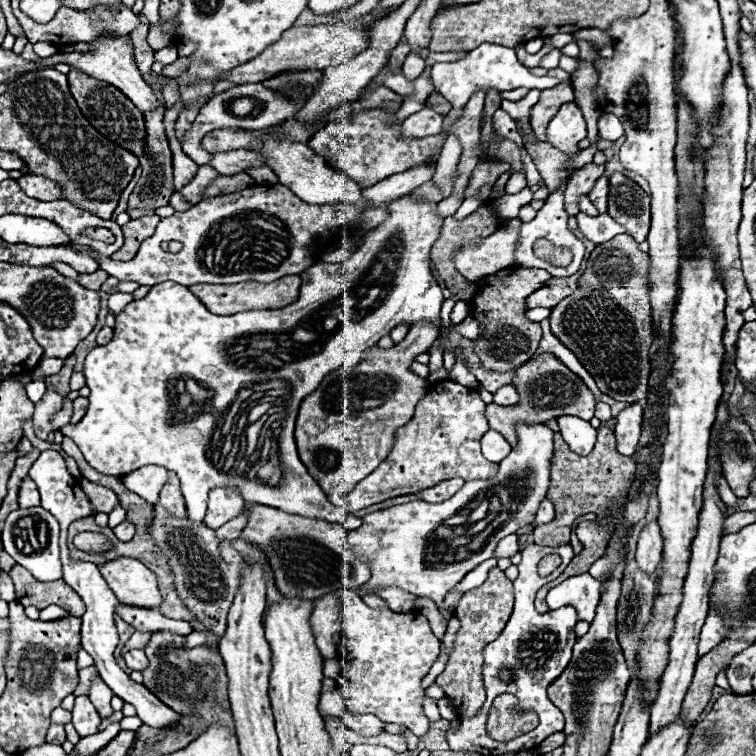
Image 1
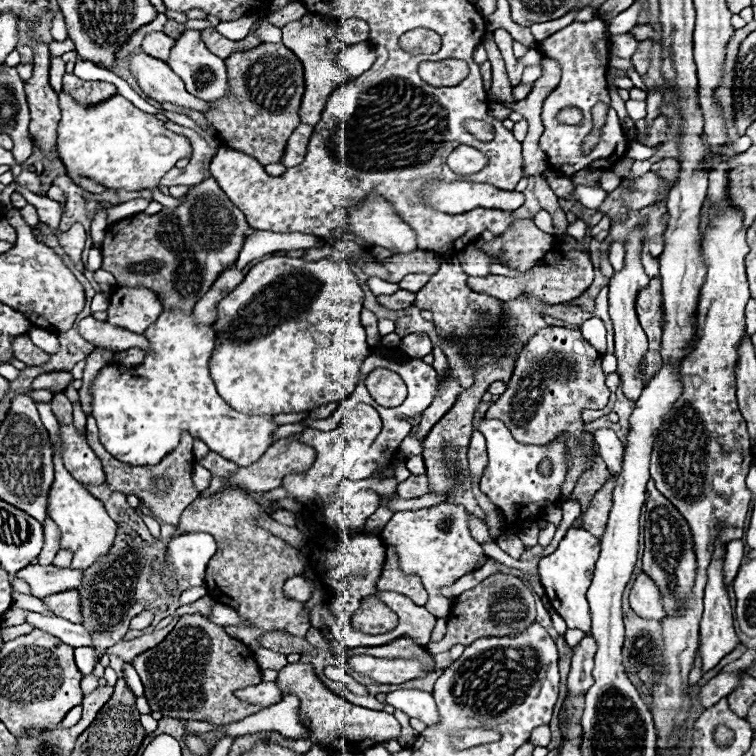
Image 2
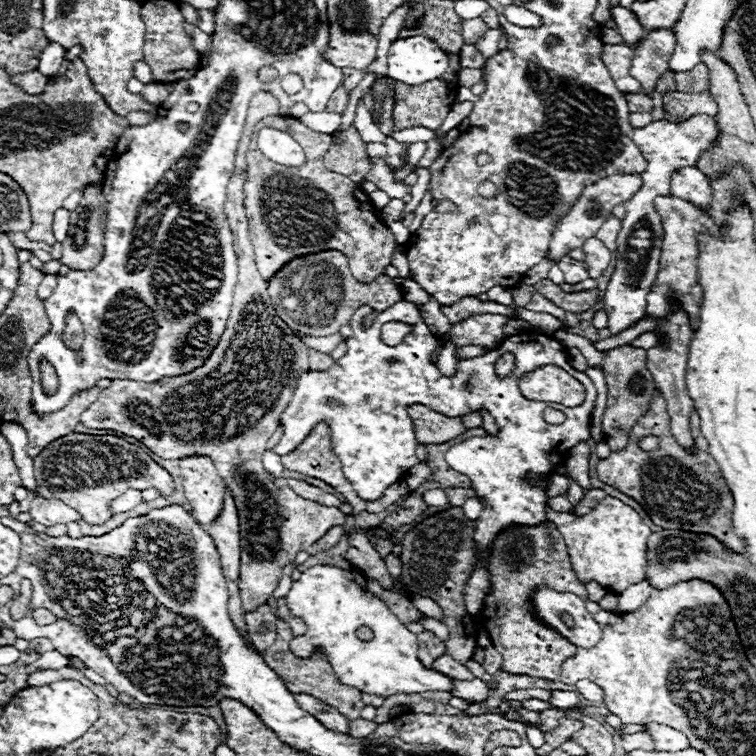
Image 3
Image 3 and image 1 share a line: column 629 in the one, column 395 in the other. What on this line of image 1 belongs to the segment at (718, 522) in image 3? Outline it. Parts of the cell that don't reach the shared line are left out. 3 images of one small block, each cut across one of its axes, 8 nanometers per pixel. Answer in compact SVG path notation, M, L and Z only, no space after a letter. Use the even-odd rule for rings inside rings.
M452 380L432 384L422 402L418 402L414 418L398 430L394 450L388 454L386 462L358 482L358 486L346 496L346 510L358 512L394 496L414 494L414 490L424 490L426 486L434 486L434 482L454 476L466 480L494 478L498 464L488 462L480 452L480 438L488 432L484 408L486 404L472 388L460 386Z

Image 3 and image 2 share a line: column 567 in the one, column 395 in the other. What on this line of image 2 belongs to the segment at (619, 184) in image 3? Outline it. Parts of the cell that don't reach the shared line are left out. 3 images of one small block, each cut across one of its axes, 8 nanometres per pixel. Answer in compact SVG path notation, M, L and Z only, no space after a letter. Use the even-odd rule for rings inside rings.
M370 196L350 210L350 230L370 244L384 246L394 254L410 254L416 250L416 234L400 216L394 214L388 200Z

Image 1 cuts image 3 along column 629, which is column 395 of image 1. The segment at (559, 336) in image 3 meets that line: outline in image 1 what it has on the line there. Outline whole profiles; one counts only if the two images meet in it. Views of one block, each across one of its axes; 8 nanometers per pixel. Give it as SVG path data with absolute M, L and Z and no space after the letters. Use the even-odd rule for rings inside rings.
M426 324L410 326L408 336L400 344L392 348L370 346L370 350L364 350L358 366L354 366L352 370L342 370L342 372L336 370L328 374L320 382L320 386L302 400L294 438L300 460L304 462L308 472L318 480L326 496L346 496L362 478L366 478L366 474L376 470L378 464L386 460L386 456L390 454L396 442L396 430L402 428L406 422L410 422L416 404L428 392L428 382L416 376L410 370L410 364L418 354L426 352L432 346L436 336L438 336L436 326L426 326Z

